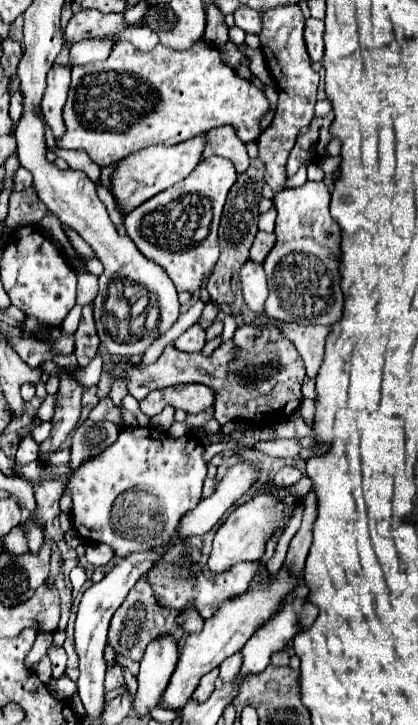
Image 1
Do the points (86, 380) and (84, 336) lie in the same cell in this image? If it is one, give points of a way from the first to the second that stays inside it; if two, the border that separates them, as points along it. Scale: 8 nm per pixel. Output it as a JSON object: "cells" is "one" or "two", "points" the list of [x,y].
{"cells":"two","points":[[78,366],[86,367],[87,365],[89,365],[89,363],[91,363],[91,361],[93,361],[93,359],[95,359],[97,353],[100,352]]}

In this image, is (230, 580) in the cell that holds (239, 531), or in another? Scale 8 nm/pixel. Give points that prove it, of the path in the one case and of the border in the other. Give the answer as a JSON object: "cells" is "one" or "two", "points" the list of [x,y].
{"cells":"two","points":[[207,564],[211,573],[220,575],[239,563],[258,561],[265,554],[266,540],[269,539],[276,528],[284,528]]}

